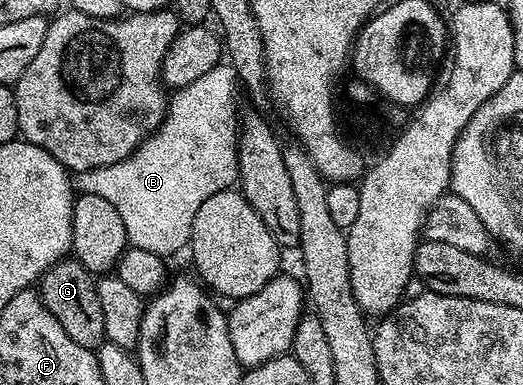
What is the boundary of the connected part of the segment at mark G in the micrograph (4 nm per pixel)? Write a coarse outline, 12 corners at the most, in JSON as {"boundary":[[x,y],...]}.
{"boundary":[[67,258],[36,291],[64,334],[97,350],[107,343],[96,280]]}

